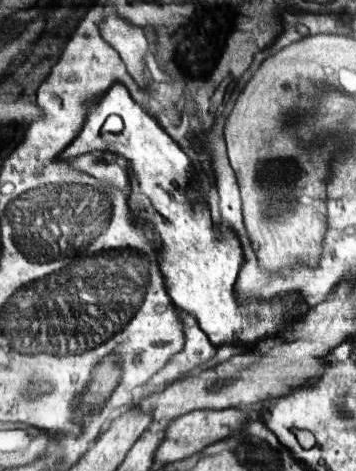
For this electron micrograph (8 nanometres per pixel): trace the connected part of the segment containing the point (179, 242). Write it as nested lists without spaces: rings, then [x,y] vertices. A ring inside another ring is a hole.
[[[113,84],[98,104],[87,106],[87,117],[75,142],[69,144],[59,154],[59,160],[73,160],[81,154],[91,152],[109,152],[127,160],[127,172],[131,182],[129,192],[129,210],[135,212],[135,224],[141,228],[153,228],[161,240],[157,250],[159,268],[163,282],[167,284],[167,294],[173,304],[193,314],[201,330],[215,346],[237,344],[249,348],[263,340],[265,336],[277,334],[281,328],[291,324],[295,318],[289,316],[295,308],[295,296],[287,296],[285,302],[251,302],[239,306],[235,302],[233,284],[243,264],[243,254],[239,240],[227,228],[217,230],[209,216],[209,206],[203,202],[189,200],[187,184],[193,182],[195,166],[189,156],[179,148],[179,144],[159,126],[159,122],[147,114],[129,94],[123,84]],[[109,114],[123,118],[125,128],[121,134],[101,134],[101,126]]]

